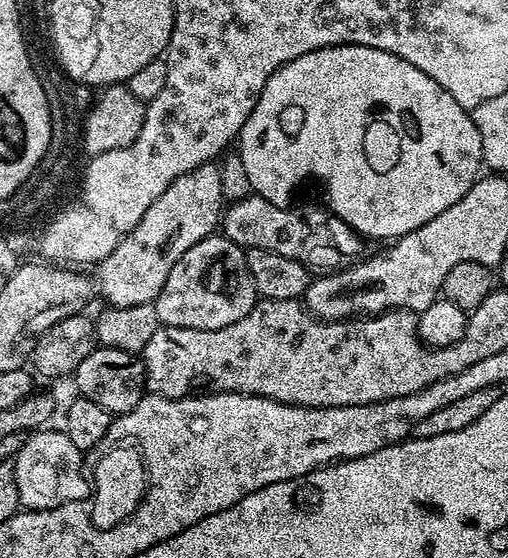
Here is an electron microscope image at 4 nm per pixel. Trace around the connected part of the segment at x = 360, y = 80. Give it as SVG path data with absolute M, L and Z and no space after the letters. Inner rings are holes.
M324 47L311 53L303 53L303 57L295 57L295 61L284 63L263 85L263 93L251 109L251 117L243 125L239 136L239 154L243 161L243 169L247 169L247 181L251 181L254 195L262 195L280 207L286 206L285 187L297 187L304 179L318 179L325 186L325 199L328 210L345 222L352 231L369 239L386 239L392 241L419 229L419 225L427 225L431 217L439 217L443 209L451 209L467 189L471 189L483 171L481 157L481 138L472 114L447 89L439 85L423 69L415 69L411 61L403 61L403 57L395 57L395 53L387 53L383 49L370 47Z

